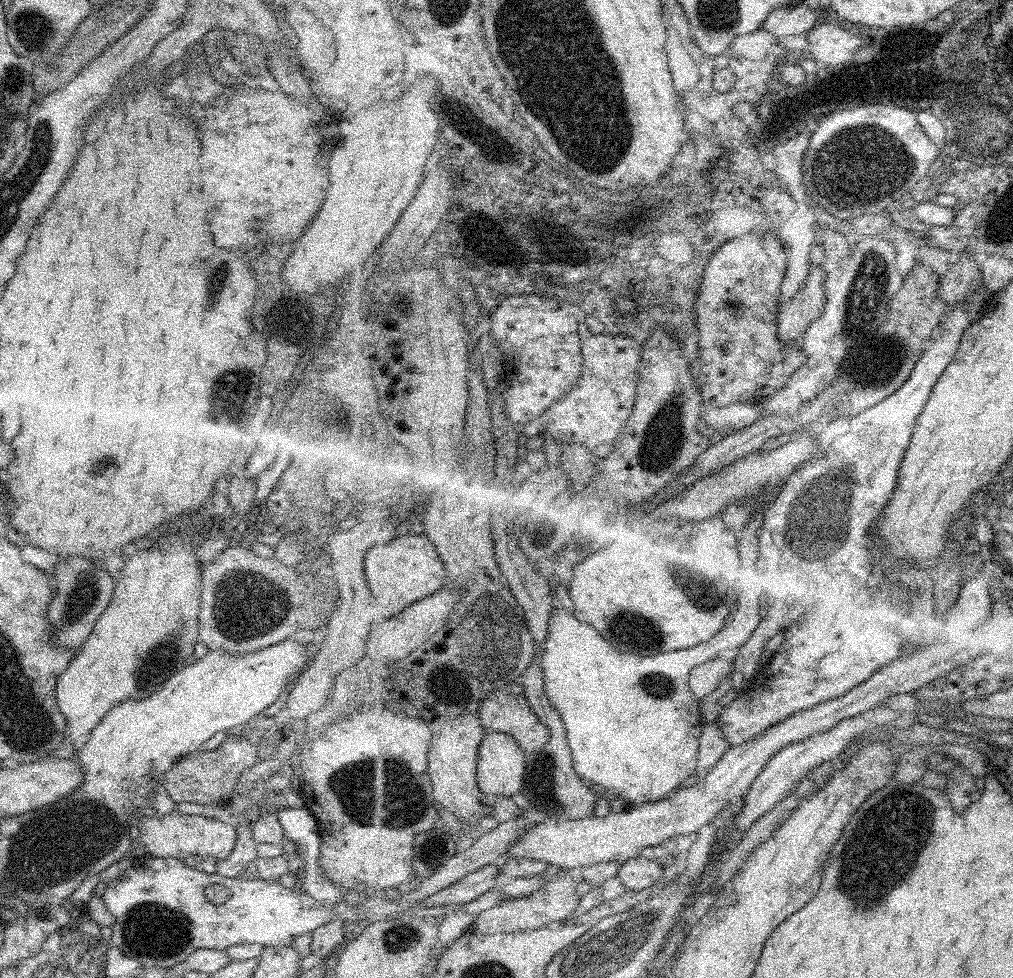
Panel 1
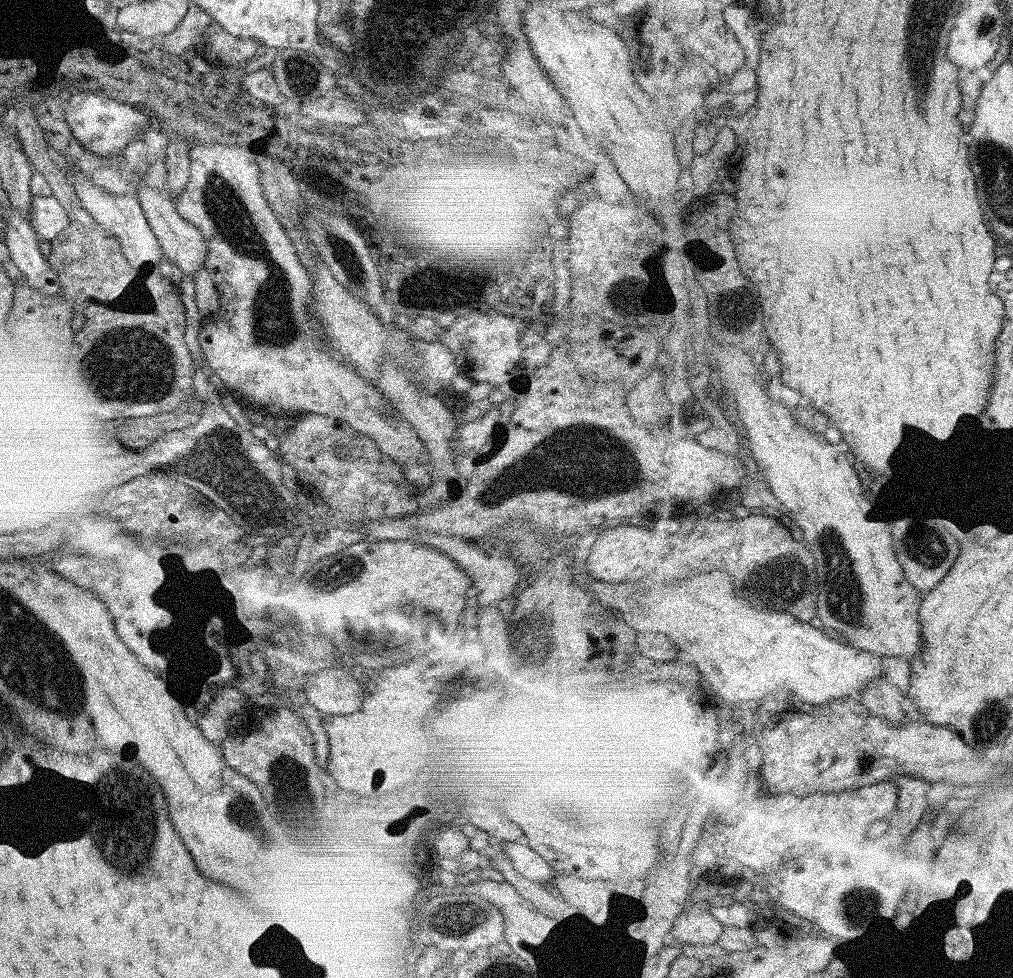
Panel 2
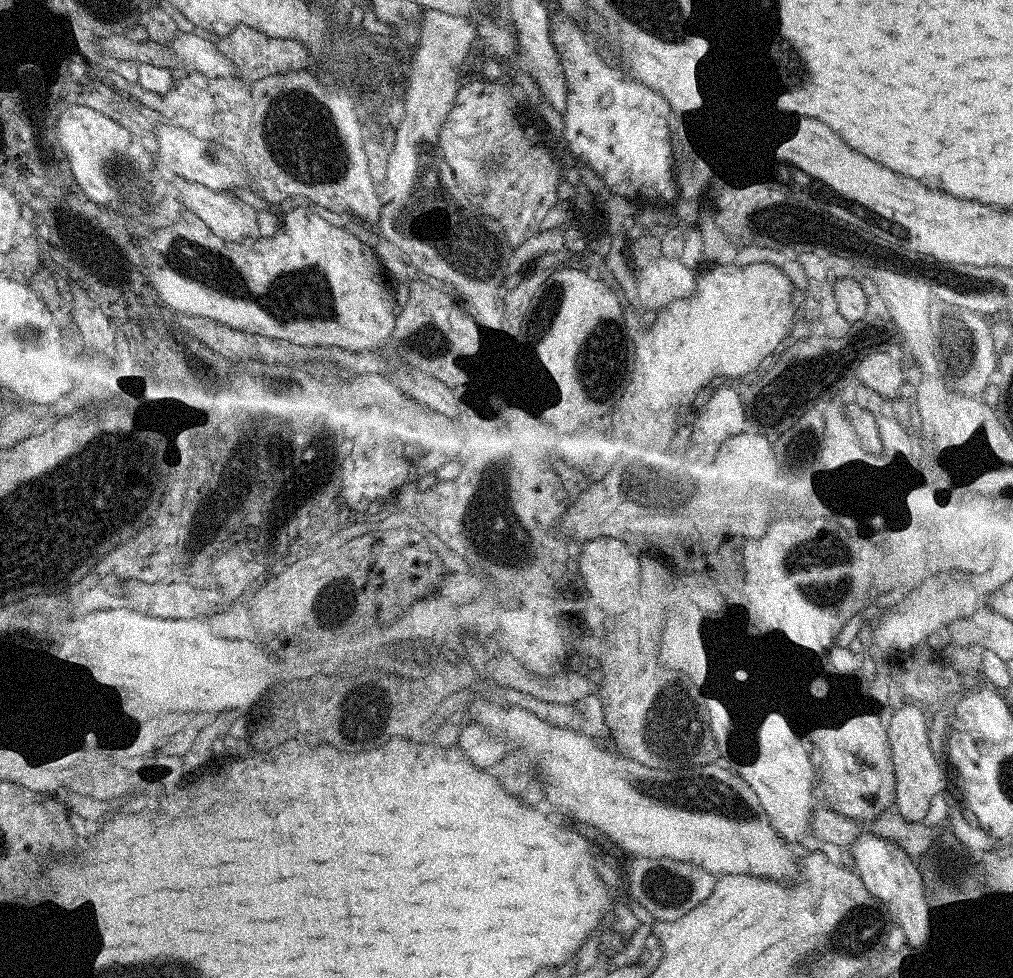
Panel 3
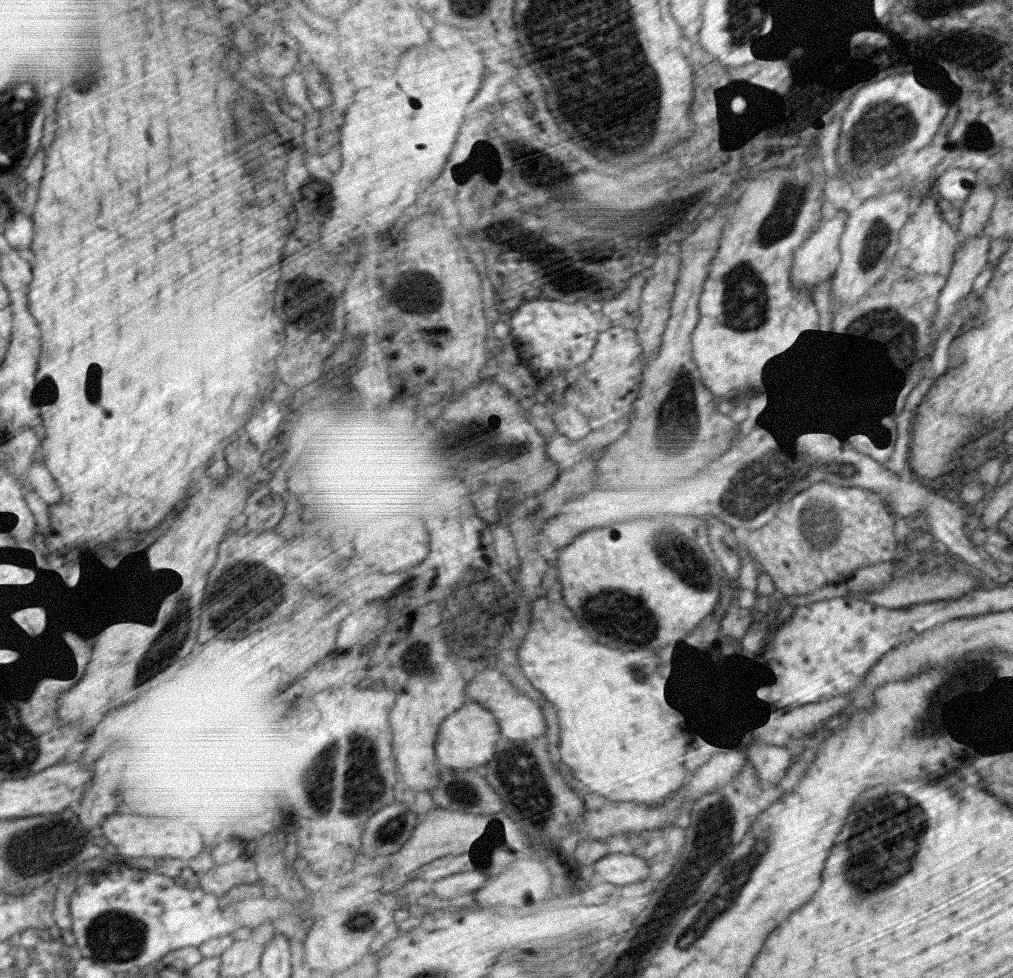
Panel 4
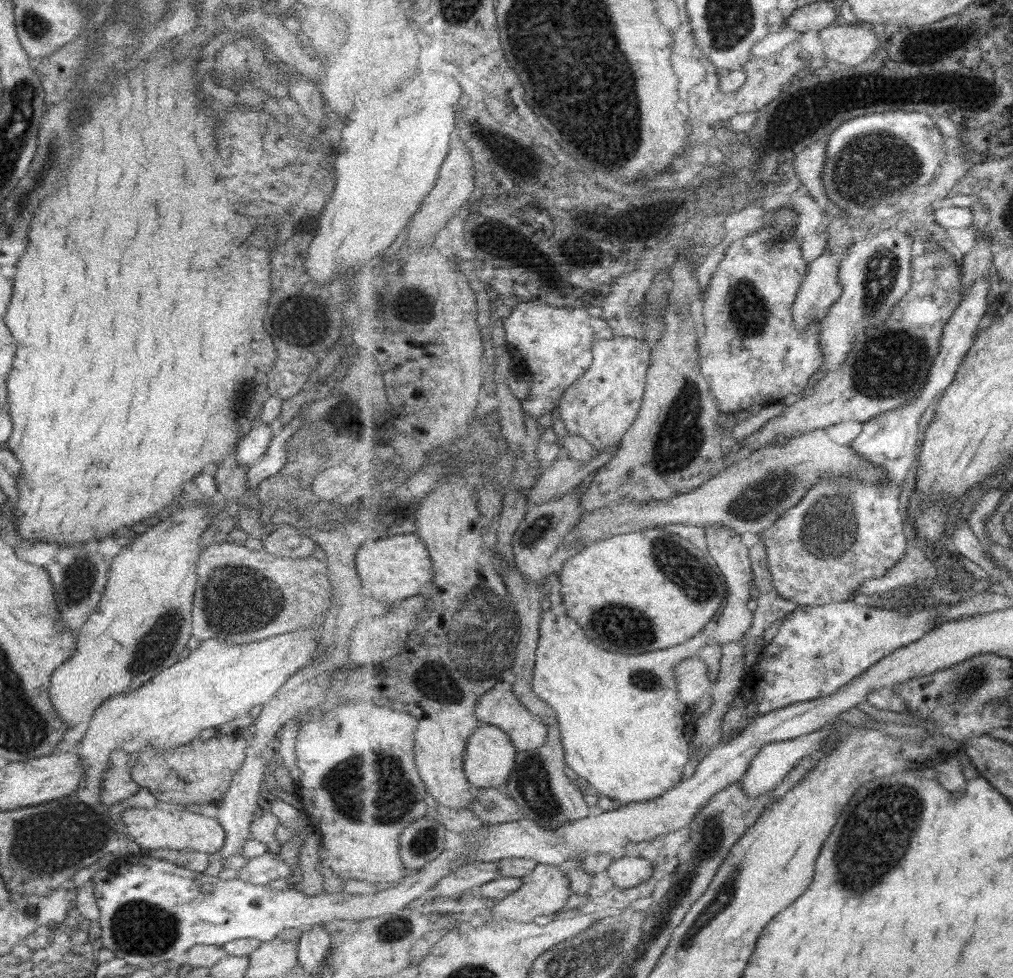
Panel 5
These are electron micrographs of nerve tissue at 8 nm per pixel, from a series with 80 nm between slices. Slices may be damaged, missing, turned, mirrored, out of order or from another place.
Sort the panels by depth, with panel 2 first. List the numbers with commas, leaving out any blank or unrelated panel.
2, 3, 4, 5, 1

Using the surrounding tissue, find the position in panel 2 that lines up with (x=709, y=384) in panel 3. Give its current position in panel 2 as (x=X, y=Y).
(x=435, y=715)

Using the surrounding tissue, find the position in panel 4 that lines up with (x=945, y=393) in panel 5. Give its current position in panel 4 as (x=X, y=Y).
(x=927, y=385)

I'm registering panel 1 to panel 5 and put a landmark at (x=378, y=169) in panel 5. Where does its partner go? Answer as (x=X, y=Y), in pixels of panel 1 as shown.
(x=368, y=167)

